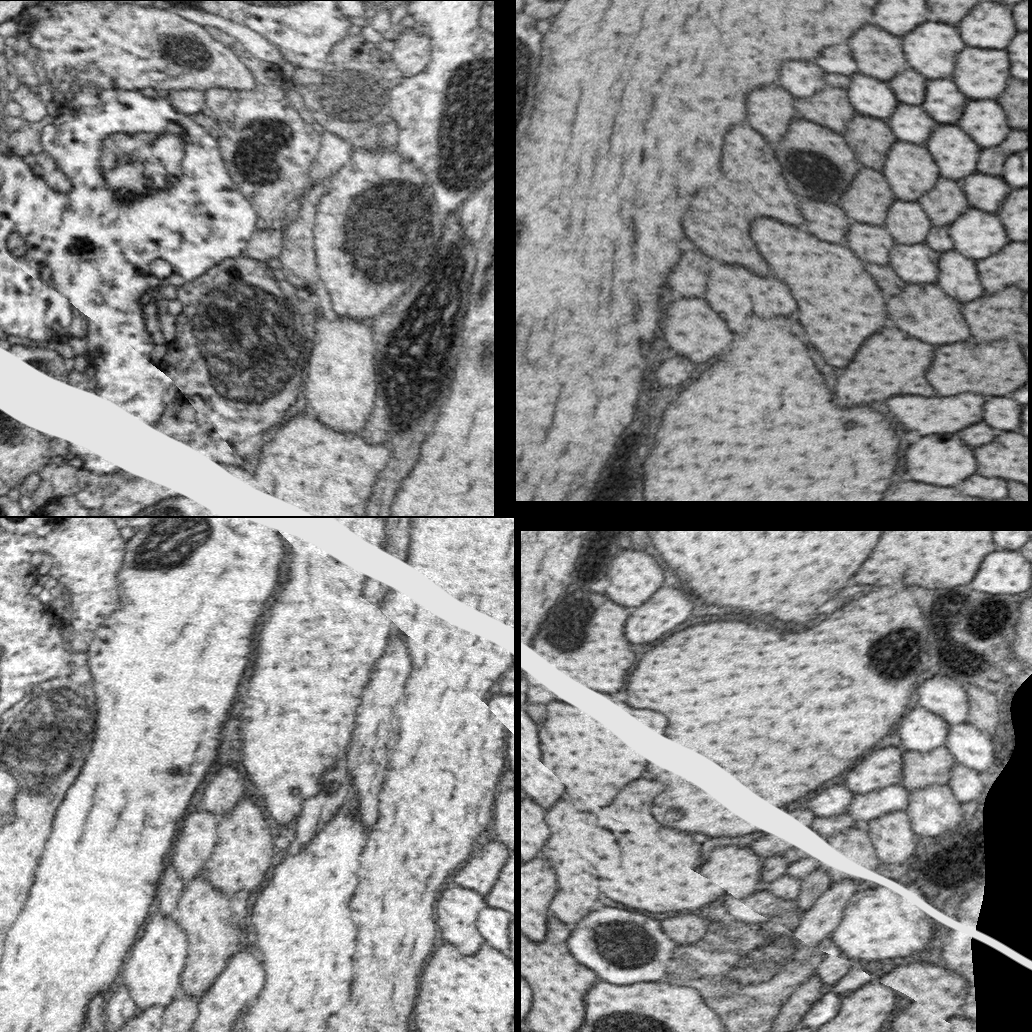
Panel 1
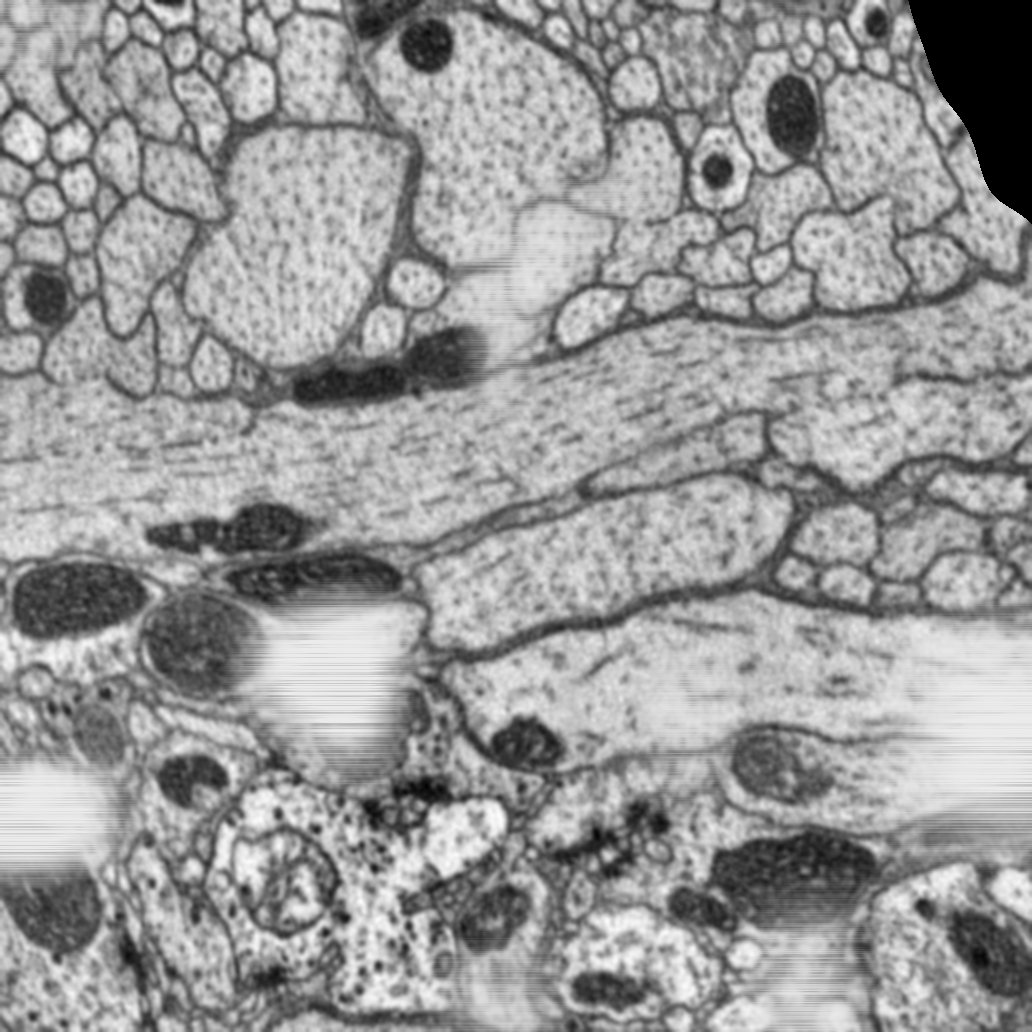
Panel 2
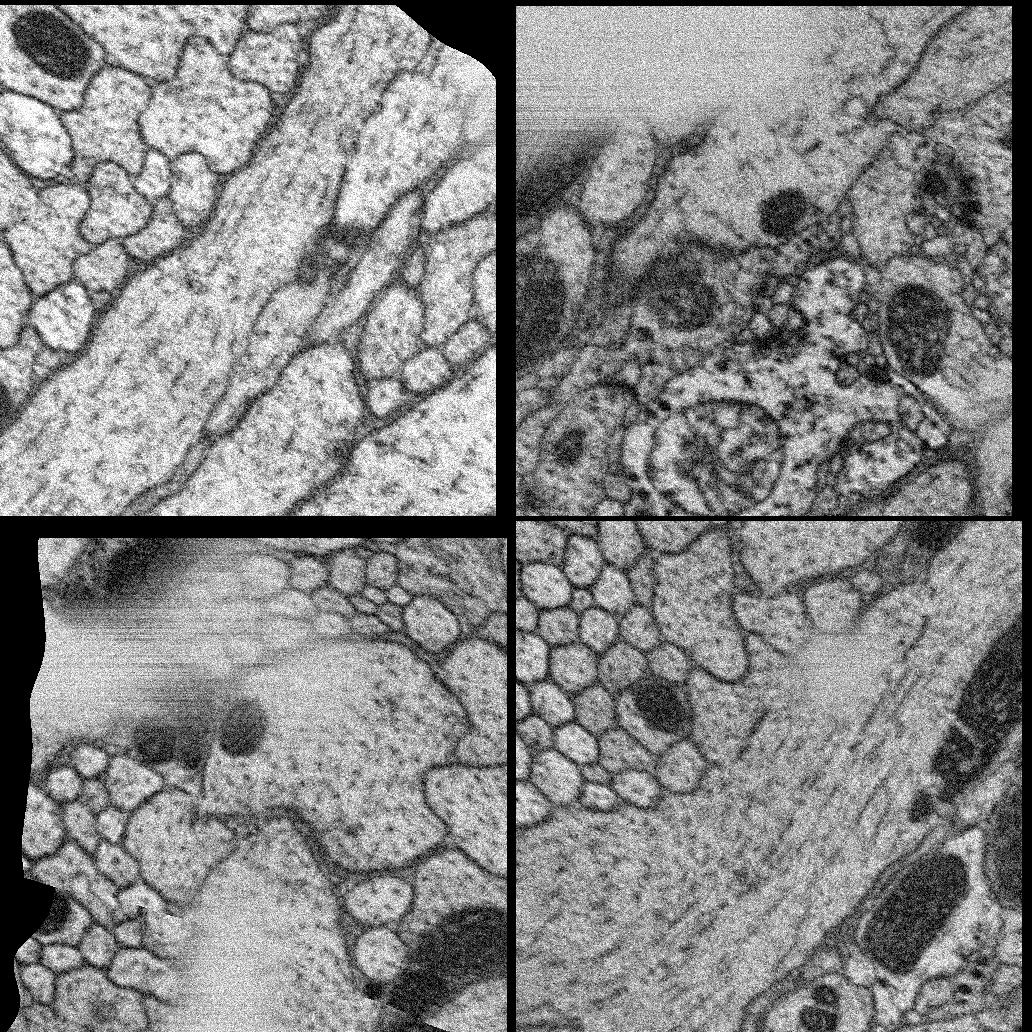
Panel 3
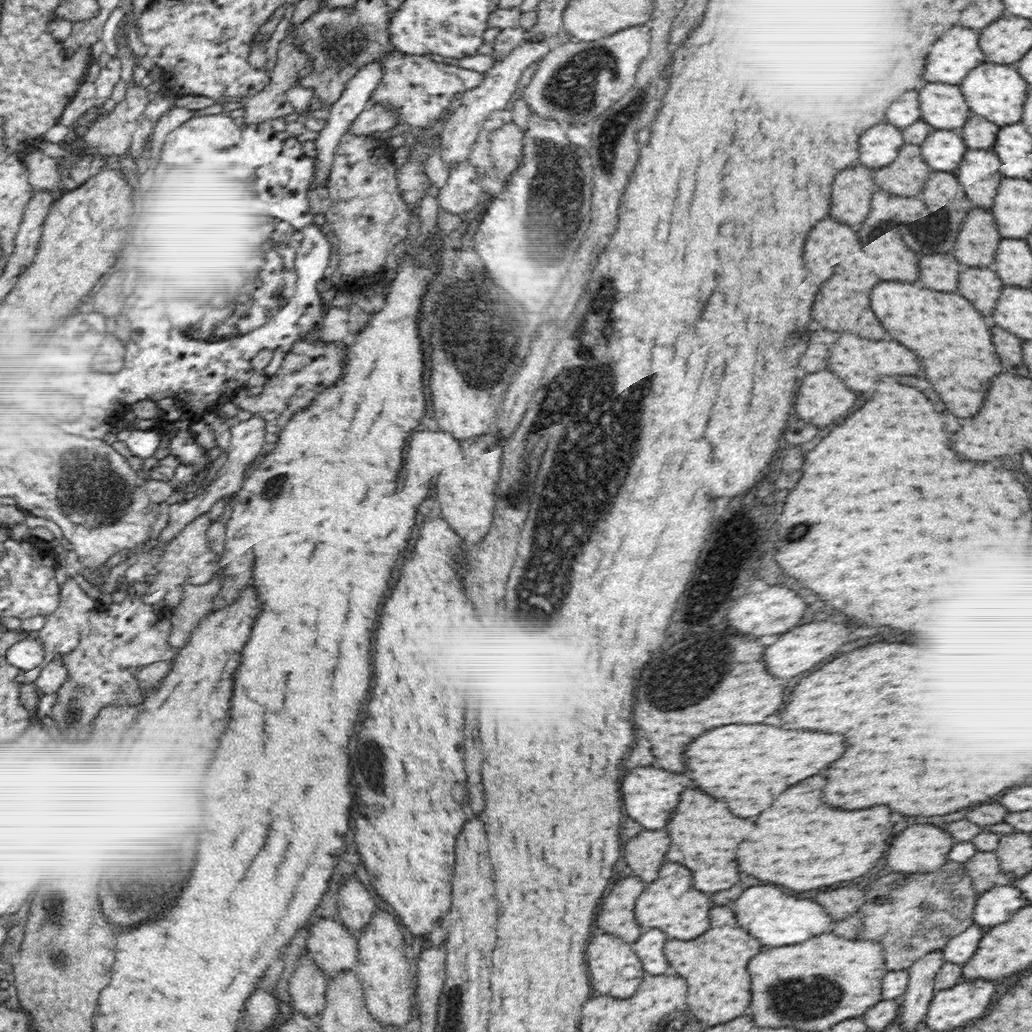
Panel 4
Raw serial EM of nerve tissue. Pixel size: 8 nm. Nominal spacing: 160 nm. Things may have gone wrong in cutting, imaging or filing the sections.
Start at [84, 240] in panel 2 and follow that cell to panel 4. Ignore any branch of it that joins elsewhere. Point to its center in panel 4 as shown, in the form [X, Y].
[982, 289]

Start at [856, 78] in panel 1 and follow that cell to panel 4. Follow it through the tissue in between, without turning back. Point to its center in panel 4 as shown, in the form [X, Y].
[942, 151]

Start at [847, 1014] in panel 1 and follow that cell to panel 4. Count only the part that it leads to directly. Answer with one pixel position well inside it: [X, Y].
[1031, 935]

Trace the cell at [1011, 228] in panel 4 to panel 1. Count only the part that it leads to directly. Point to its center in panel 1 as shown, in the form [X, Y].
[912, 168]

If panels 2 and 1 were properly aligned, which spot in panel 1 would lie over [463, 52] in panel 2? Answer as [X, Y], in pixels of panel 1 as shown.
[877, 692]

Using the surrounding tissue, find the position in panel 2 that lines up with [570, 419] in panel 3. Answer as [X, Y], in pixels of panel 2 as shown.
[197, 751]

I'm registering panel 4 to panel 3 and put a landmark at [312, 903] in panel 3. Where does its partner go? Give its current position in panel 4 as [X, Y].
[879, 601]

